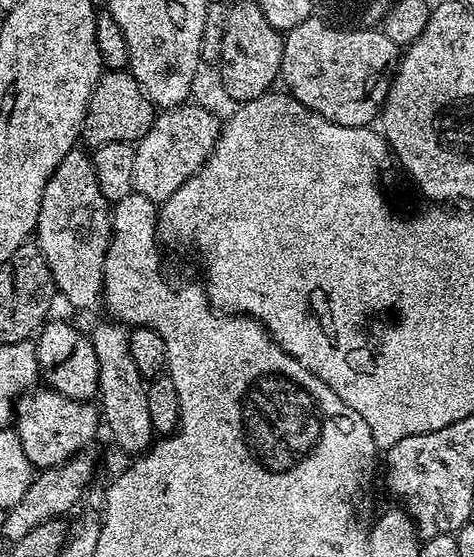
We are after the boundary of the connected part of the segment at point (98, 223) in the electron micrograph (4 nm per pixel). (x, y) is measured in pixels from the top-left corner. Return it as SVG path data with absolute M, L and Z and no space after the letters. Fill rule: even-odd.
M80 147L71 149L50 175L46 191L42 191L34 241L50 267L59 296L76 309L99 310L104 295L106 251L112 242L112 210L98 188L91 156L83 151Z

